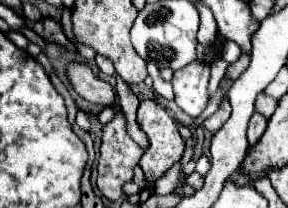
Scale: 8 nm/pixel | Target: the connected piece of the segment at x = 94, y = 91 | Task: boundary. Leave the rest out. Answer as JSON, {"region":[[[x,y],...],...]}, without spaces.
{"region":[[[70,62],[66,66],[66,76],[72,88],[86,100],[102,106],[114,106],[114,88],[108,82],[96,78],[86,62]]]}

